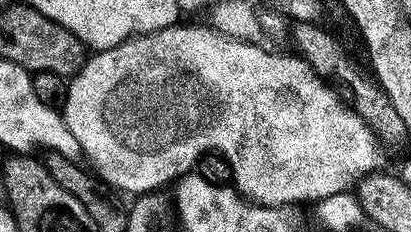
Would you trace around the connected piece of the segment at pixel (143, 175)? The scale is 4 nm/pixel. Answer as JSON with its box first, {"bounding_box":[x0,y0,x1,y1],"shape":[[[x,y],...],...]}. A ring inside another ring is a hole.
{"bounding_box":[63,24,385,206],"shape":[[[174,24],[156,30],[150,34],[138,34],[126,42],[120,42],[109,50],[98,50],[90,53],[81,70],[68,79],[69,91],[63,109],[63,117],[71,136],[75,136],[77,149],[90,162],[88,165],[95,171],[97,178],[106,187],[114,191],[122,190],[130,196],[150,195],[160,191],[164,182],[174,183],[182,175],[190,173],[193,166],[204,154],[214,150],[222,154],[229,161],[229,170],[233,173],[232,185],[238,194],[248,198],[251,202],[258,202],[261,206],[292,206],[310,202],[316,204],[322,198],[335,196],[337,193],[348,191],[369,174],[378,173],[385,162],[383,143],[366,122],[356,114],[344,100],[342,100],[334,87],[323,81],[299,56],[291,52],[271,52],[256,47],[255,44],[244,43],[243,40],[229,38],[222,31],[210,24],[204,26],[181,26]]]}

